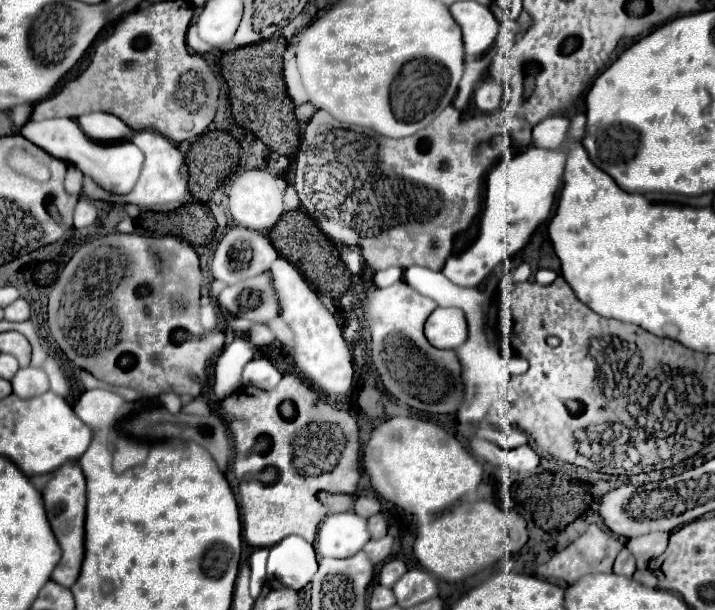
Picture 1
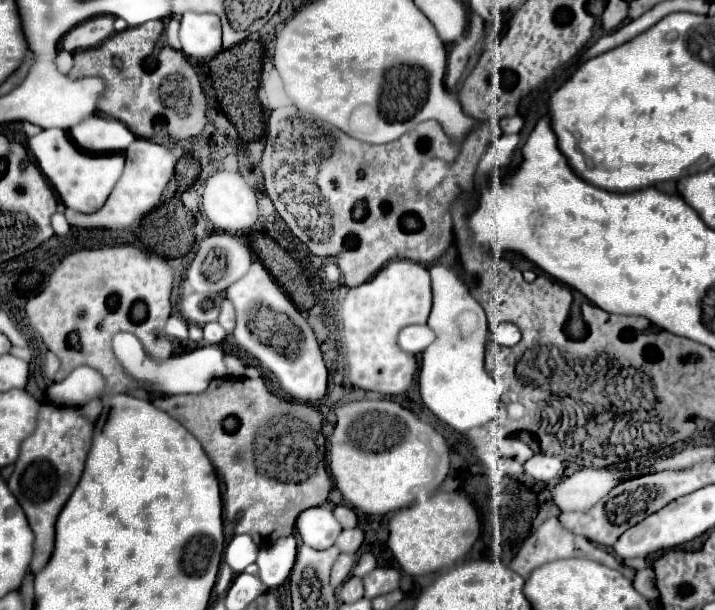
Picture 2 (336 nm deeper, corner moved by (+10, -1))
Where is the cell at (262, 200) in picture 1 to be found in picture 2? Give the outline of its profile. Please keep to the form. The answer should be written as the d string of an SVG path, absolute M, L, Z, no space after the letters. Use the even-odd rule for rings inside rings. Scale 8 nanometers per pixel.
M216 172L206 178L202 192L202 212L214 224L214 228L230 232L230 234L248 234L252 232L254 222L258 220L256 208L256 192L246 184L246 180L238 172ZM206 196L210 196L210 204L206 204Z

